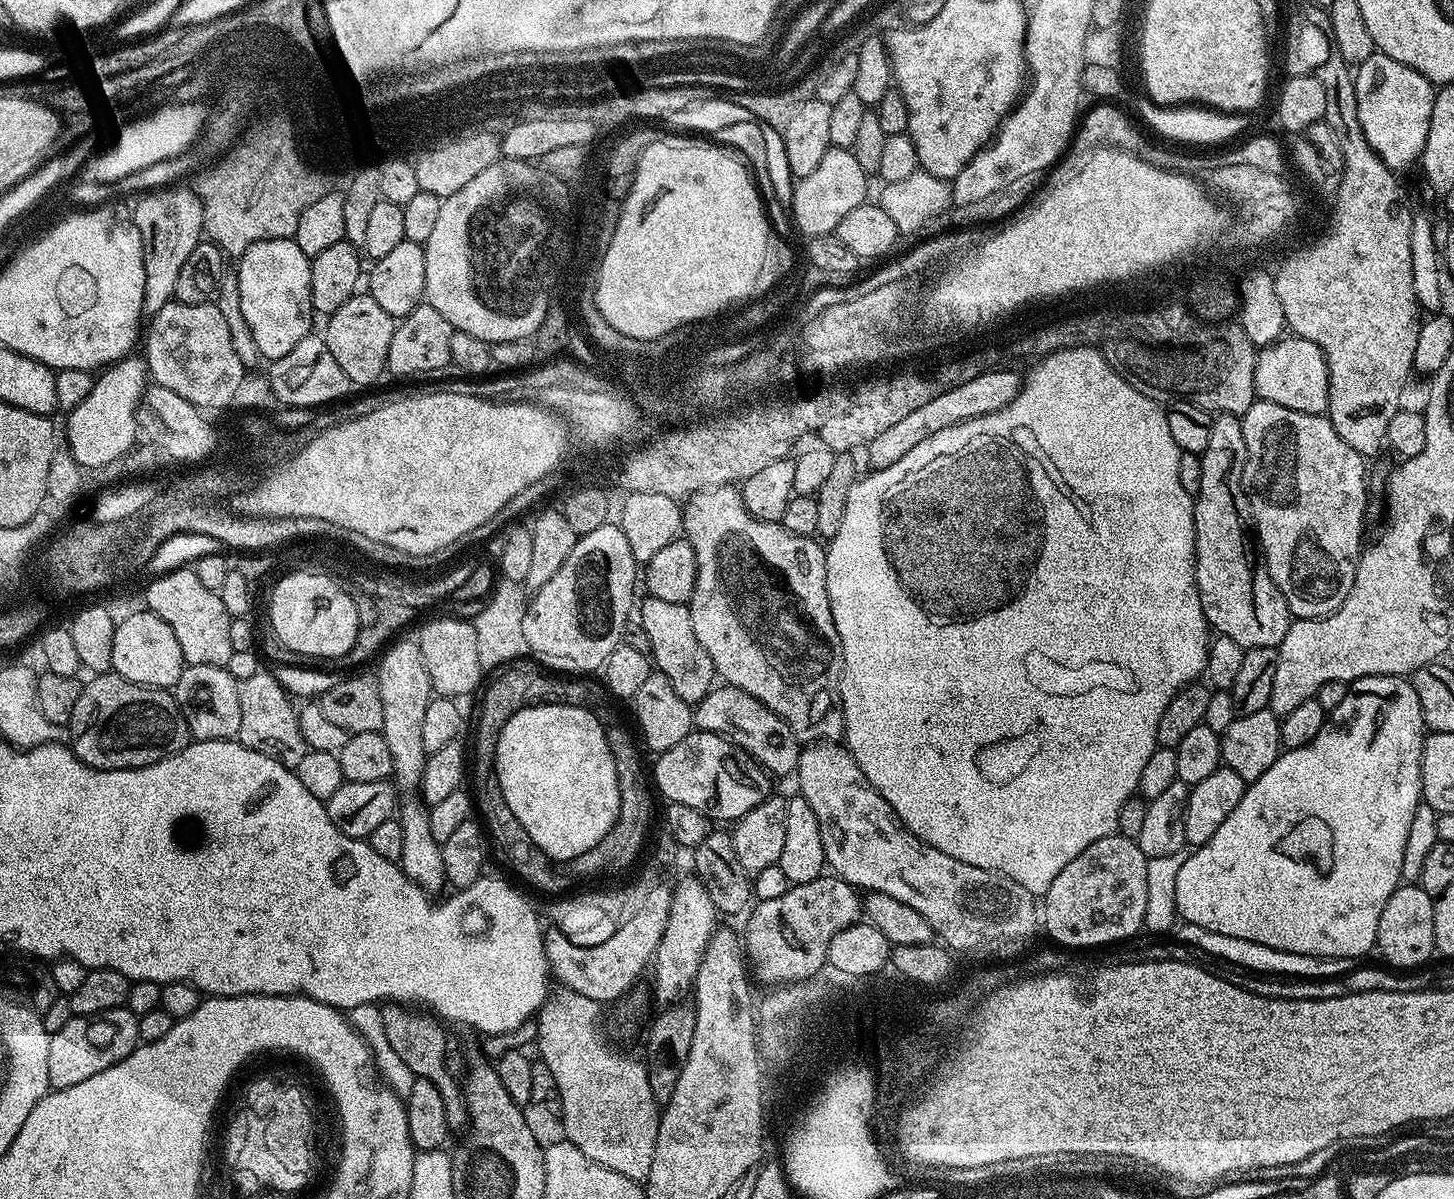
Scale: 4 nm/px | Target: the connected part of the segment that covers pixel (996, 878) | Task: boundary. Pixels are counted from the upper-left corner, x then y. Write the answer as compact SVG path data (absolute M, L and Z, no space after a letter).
M816 742L805 747L798 758L794 780L800 783L799 795L804 796L814 814L818 814L824 859L827 867L840 879L857 890L889 894L898 902L913 907L926 918L933 933L955 953L1010 960L1018 955L1021 957L1031 947L1029 944L1036 928L1038 930L1038 906L1036 902L1034 904L1036 898L1031 889L1019 886L1017 880L1006 878L1000 872L959 862L950 858L950 854L942 854L942 850L934 850L934 846L918 839L901 824L892 807L872 789L847 747L836 742Z

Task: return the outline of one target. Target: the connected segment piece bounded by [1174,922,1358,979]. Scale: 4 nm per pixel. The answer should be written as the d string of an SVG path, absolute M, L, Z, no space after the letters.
M1183 922L1175 927L1175 932L1174 938L1177 943L1182 943L1194 950L1199 947L1202 951L1222 959L1223 963L1240 965L1249 972L1259 975L1277 975L1295 979L1325 979L1340 977L1358 966L1357 959L1326 959L1323 956L1293 954L1289 951L1278 950L1276 947L1265 946L1260 942L1252 942L1244 938L1232 938L1226 934L1217 934L1206 930L1205 927Z

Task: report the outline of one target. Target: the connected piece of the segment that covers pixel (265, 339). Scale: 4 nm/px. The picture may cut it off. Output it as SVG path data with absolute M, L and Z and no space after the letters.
M295 239L263 240L254 242L250 250L238 257L238 266L234 271L238 278L238 298L242 298L242 318L246 318L246 326L250 326L250 334L254 338L254 346L258 346L261 357L271 362L290 354L302 338L306 338L312 331L312 303L310 302L310 266L312 261L302 250L298 250Z

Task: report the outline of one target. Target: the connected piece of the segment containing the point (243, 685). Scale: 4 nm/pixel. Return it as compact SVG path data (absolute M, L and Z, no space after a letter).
M259 670L250 678L239 681L238 702L242 706L242 726L239 741L258 754L266 754L287 768L296 769L298 762L308 753L308 743L302 738L300 717L293 697L279 684L271 671Z

